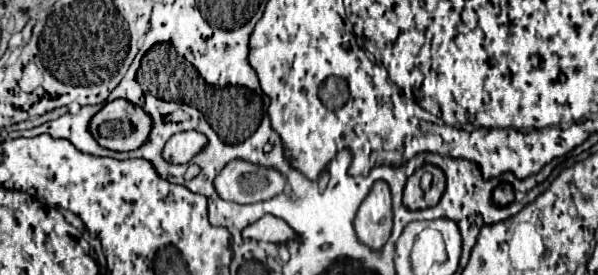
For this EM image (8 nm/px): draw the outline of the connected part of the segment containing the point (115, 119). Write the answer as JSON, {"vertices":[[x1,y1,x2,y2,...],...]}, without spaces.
{"vertices":[[119,98,105,104,103,110,93,116,89,130,99,146,127,152,145,144,151,126,153,120,141,106,133,106,133,102]]}

